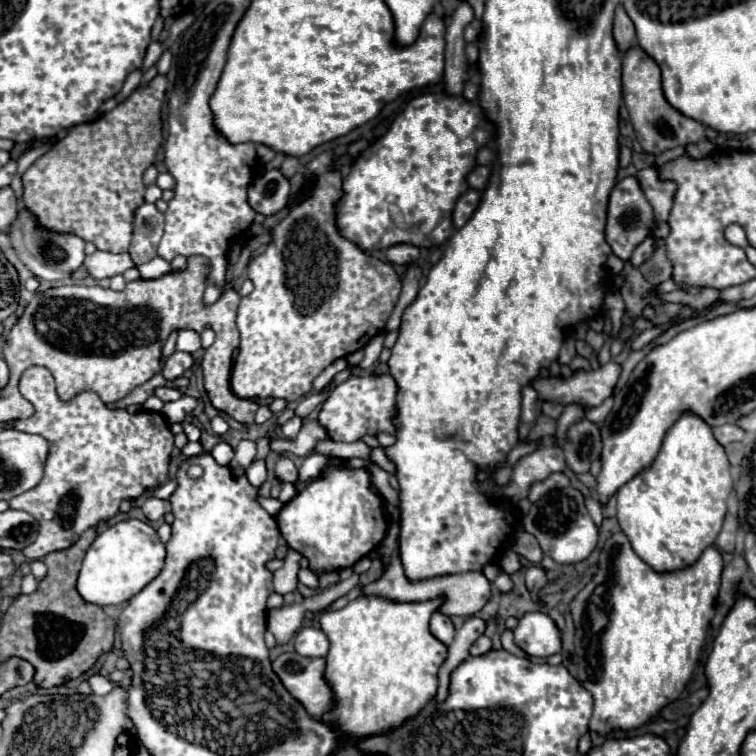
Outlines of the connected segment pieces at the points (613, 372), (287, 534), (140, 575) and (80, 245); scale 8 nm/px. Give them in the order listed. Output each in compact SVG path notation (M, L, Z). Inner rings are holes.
M612 360L600 366L598 370L574 372L572 378L568 380L562 380L562 378L534 380L534 388L538 390L542 400L552 400L560 404L578 402L586 408L592 408L602 404L608 396L612 396L614 386L620 378L620 372L622 372L622 366Z
M332 458L322 474L326 474L326 478L310 480L276 516L286 544L308 558L308 568L318 578L326 572L354 566L378 548L388 530L388 518L380 498L370 490L370 478L364 468L350 470L344 468L344 460Z
M122 520L98 534L88 548L78 574L78 592L86 602L96 606L124 604L160 574L164 558L164 544L150 524L142 520Z
M24 210L14 222L8 232L12 246L18 254L18 258L24 262L24 266L42 280L64 280L68 278L82 262L84 262L84 240L70 234L50 234L30 218L30 214Z

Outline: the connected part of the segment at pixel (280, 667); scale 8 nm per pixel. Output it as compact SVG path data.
M284 652L272 662L272 670L284 688L310 716L320 716L332 706L330 686L322 678L324 664L324 658L306 658L298 652Z

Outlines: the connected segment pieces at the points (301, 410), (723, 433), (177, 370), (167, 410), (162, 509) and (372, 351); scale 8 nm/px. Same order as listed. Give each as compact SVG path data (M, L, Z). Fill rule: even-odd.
M310 394L310 396L306 396L306 398L300 400L300 404L296 406L294 412L296 412L300 418L306 418L306 416L308 416L316 406L320 406L324 400L326 400L326 394L316 394L316 396Z
M724 424L724 426L718 426L714 428L714 438L722 444L722 446L728 446L730 442L738 442L744 438L744 432L734 426L734 424Z
M174 352L174 354L164 362L162 374L164 374L166 380L174 380L174 378L182 376L186 370L190 370L192 364L194 364L192 354L188 354L188 352Z
M182 396L176 402L166 402L162 408L162 414L166 416L166 420L172 422L184 422L184 418L196 408L196 400L190 396Z
M150 496L142 502L142 512L148 520L160 520L166 514L166 510L168 510L168 502L164 502L160 498Z
M380 332L378 336L374 336L368 344L366 344L366 348L364 348L364 360L358 364L360 366L360 370L372 370L372 366L378 362L378 356L380 356L380 352L382 352L382 340L384 340L384 332Z

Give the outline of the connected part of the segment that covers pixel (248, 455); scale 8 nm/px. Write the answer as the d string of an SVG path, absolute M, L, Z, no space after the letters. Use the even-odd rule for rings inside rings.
M242 440L236 448L232 462L230 462L230 470L234 472L234 476L244 476L248 466L254 462L254 456L256 456L256 442Z

